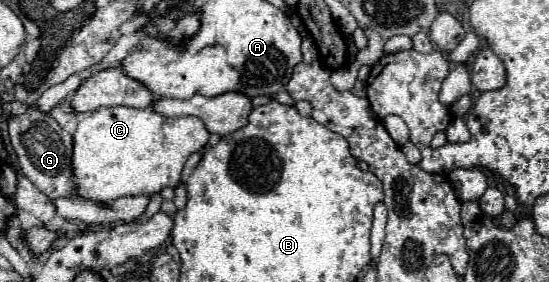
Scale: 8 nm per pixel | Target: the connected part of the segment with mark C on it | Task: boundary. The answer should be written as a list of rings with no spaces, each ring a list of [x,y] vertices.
[[[102,108],[80,118],[74,132],[72,150],[72,192],[78,200],[90,200],[100,204],[112,204],[120,196],[156,194],[166,186],[176,186],[180,182],[180,172],[190,154],[200,152],[208,142],[208,130],[200,118],[166,118],[156,114],[152,108]]]

